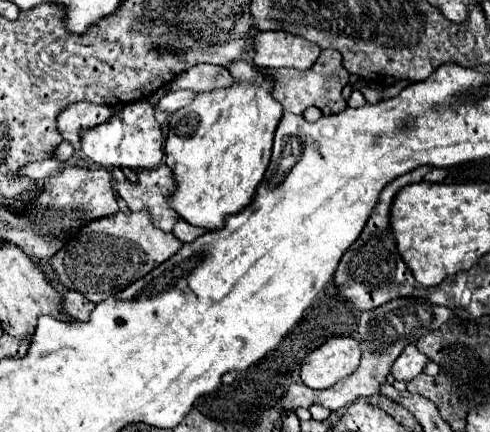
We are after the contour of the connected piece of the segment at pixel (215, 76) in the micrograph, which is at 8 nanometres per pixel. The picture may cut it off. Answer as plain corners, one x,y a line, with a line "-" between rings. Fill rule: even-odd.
202,63
202,65
194,65
188,71
180,73
172,81
170,91
190,89
194,93
200,93
200,91
208,91
208,89
214,89
214,87
226,87
230,83
232,83
232,75
228,73
226,67

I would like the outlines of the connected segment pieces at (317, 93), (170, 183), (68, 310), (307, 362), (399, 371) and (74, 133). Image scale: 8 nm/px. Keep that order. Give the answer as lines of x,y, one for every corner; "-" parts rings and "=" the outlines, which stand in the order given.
324,49
308,73
296,73
294,69
264,69
276,77
276,99
284,105
284,111
302,115
308,107
318,107
324,115
334,115
346,109
346,99
342,97
344,85
348,85
348,71
342,67
342,57
334,49
=
168,165
142,169
138,171
136,181
118,181
116,191
132,211
148,207
154,225
164,231
172,231
176,221
180,221
180,215
168,205
168,197
176,191
176,181
=
66,291
62,299
62,311
74,319
88,319
88,313
94,309
94,303
88,301
82,293
=
332,337
304,359
300,377
310,389
328,389
358,367
360,353
352,337
=
406,345
400,357
392,365
392,375
398,381
412,381
416,375
422,373
428,357
416,349
416,345
=
88,103
70,105
60,113
58,129
62,137
70,141
76,151
80,151
80,141
82,141
80,133
108,121
112,115
114,115
114,109
106,105
88,105

